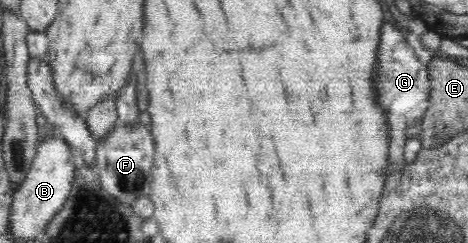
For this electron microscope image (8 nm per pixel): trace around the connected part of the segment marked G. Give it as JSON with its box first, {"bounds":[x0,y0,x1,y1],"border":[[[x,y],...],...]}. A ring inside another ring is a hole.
{"bounds":[382,22,430,169],"border":[[[385,22],[382,26],[382,98],[386,98],[386,106],[390,106],[389,126],[389,162],[394,162],[396,168],[406,169],[404,162],[404,144],[410,136],[416,136],[421,120],[427,109],[430,94],[430,81],[427,66],[424,65],[410,46],[410,38],[398,29],[398,22]]]}

